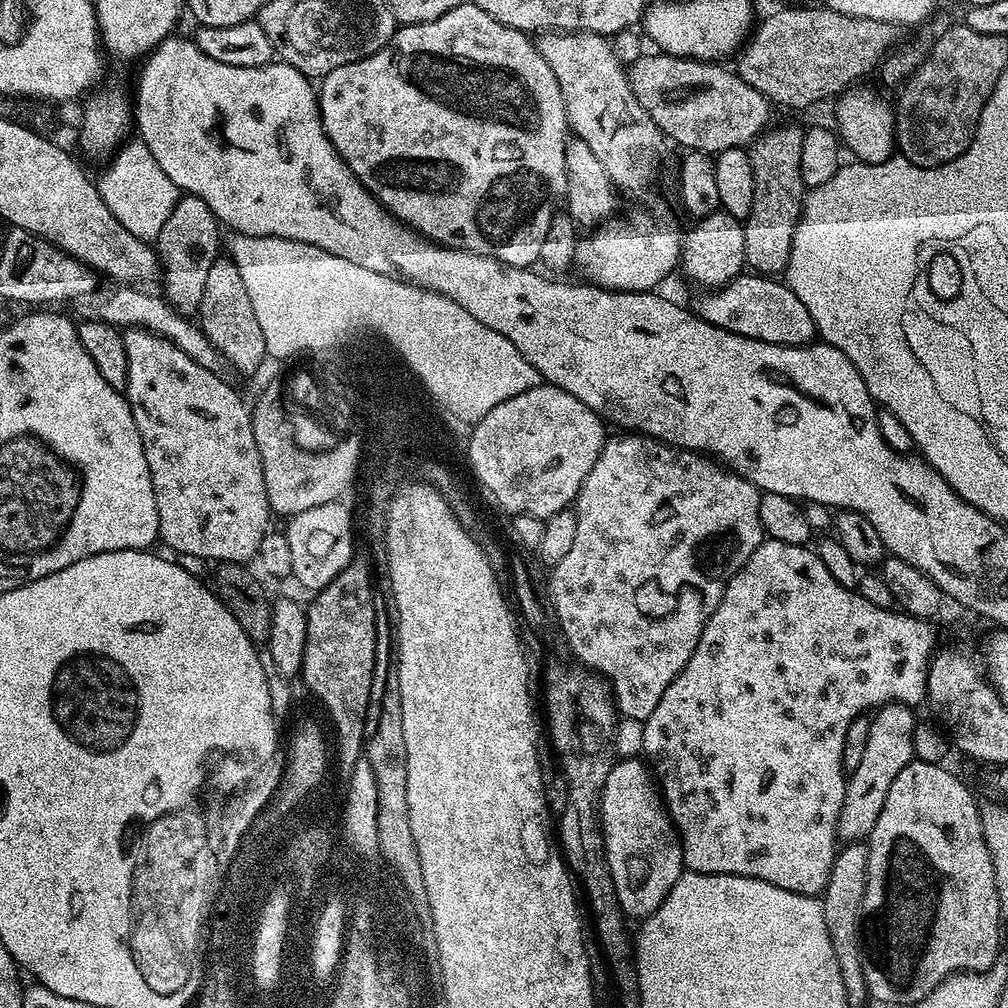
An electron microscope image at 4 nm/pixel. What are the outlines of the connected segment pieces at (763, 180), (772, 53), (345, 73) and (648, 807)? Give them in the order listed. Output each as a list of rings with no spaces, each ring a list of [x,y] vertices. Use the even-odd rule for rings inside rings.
[[[796,124],[769,127],[747,149],[754,170],[754,206],[744,225],[744,263],[753,273],[775,277],[788,267],[794,230],[800,221],[806,189],[802,182],[802,138],[805,129]]]
[[[780,8],[764,21],[755,25],[746,43],[735,57],[734,71],[758,94],[762,94],[773,105],[784,108],[808,108],[823,96],[839,97],[845,88],[855,85],[867,72],[875,73],[882,61],[897,47],[896,39],[901,29],[895,24],[874,22],[870,18],[854,18],[838,14],[834,10],[817,8]]]
[[[462,2],[458,6],[454,6],[454,10],[442,14],[442,18],[434,18],[434,22],[406,24],[397,27],[396,33],[392,35],[392,40],[386,46],[382,46],[382,50],[378,50],[358,62],[350,62],[346,66],[338,66],[338,70],[330,70],[330,74],[326,74],[318,84],[320,121],[326,132],[326,138],[330,140],[334,146],[334,150],[346,162],[348,169],[356,175],[360,185],[364,187],[395,220],[399,220],[401,224],[406,225],[407,228],[412,229],[413,232],[419,233],[425,240],[431,240],[433,244],[440,244],[443,248],[457,248],[462,252],[473,252],[479,256],[489,256],[498,262],[509,264],[510,266],[518,266],[519,268],[532,268],[533,265],[539,261],[540,251],[542,250],[542,244],[546,242],[546,234],[550,228],[551,219],[554,218],[558,211],[558,205],[552,201],[552,196],[554,199],[560,201],[563,201],[566,197],[566,146],[570,139],[568,115],[566,114],[566,106],[562,102],[562,90],[558,86],[558,80],[554,78],[554,72],[550,70],[550,66],[546,66],[546,60],[542,58],[539,47],[537,47],[533,41],[531,44],[528,40],[531,40],[529,33],[519,32],[517,28],[511,28],[502,22],[498,22],[494,18],[490,18],[490,14],[486,14],[486,10],[478,10],[478,6],[474,6],[470,2]]]
[[[620,758],[612,765],[606,778],[606,786],[600,791],[598,813],[604,833],[604,855],[614,882],[620,911],[625,917],[643,918],[658,910],[658,906],[670,894],[674,882],[685,872],[684,852],[680,849],[680,838],[675,824],[668,814],[664,797],[650,771],[649,765],[640,758]]]

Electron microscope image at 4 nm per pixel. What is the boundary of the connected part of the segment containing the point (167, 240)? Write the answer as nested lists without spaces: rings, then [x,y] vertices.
[[[181,195],[176,209],[166,218],[166,226],[154,241],[157,256],[160,257],[160,272],[164,276],[162,295],[174,310],[189,318],[200,311],[202,290],[206,290],[206,274],[210,266],[218,259],[222,248],[222,236],[216,233],[218,221],[216,215],[197,196]]]

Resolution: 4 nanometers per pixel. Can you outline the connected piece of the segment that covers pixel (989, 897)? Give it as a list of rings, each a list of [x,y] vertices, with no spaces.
[[[916,760],[907,764],[894,778],[890,786],[890,794],[886,794],[886,806],[882,806],[882,814],[878,814],[878,822],[874,822],[872,835],[867,837],[868,845],[868,877],[866,878],[866,894],[862,898],[860,911],[860,961],[862,974],[868,983],[869,997],[884,1004],[904,1004],[911,1006],[926,994],[930,994],[948,976],[957,972],[985,972],[992,964],[997,963],[1000,952],[1000,899],[994,886],[994,866],[990,862],[990,850],[986,850],[986,838],[982,838],[982,822],[980,821],[981,805],[976,804],[972,792],[952,772],[940,764],[927,764]]]

